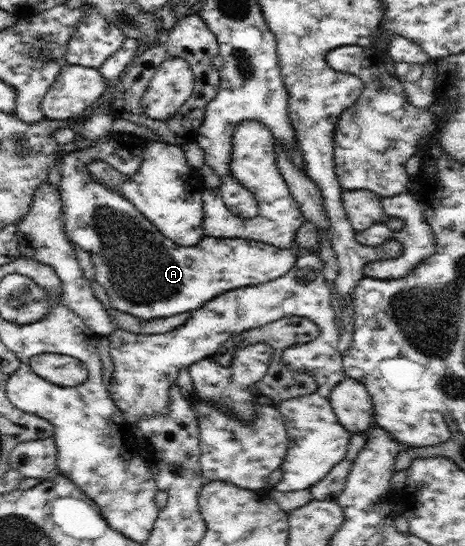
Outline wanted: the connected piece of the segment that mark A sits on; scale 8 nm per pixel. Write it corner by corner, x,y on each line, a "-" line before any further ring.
111,134
96,140
94,146
64,152
60,156
61,181
58,191
63,207
63,227
68,238
91,255
96,270
96,281
106,290
113,308
140,320
167,318
197,310
207,301
228,290
277,279
293,267
297,259
293,251
280,249
255,239
215,238
203,235
203,238
193,246
181,246
179,243
172,242
170,238
159,232
119,189
114,188
113,182
108,182
107,185
101,183
95,179
93,171
88,167
90,163
103,160
109,164
112,173
131,176
139,170
148,143
149,141
141,136

